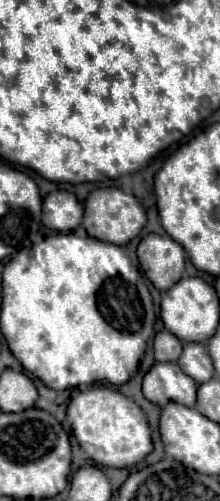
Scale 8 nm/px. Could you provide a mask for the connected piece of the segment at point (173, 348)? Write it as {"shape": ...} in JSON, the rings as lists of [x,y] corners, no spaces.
{"shape":[[[162,329],[154,337],[154,357],[156,361],[176,361],[182,353],[182,341],[170,331]]]}

